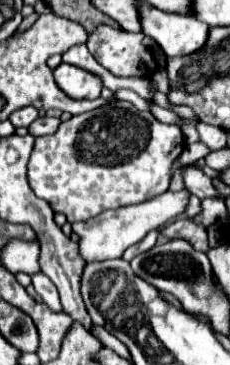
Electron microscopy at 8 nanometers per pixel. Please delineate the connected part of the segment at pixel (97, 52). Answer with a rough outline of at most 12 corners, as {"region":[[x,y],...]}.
{"region":[[101,24],[87,48],[115,76],[149,78],[157,62],[131,34]]}

